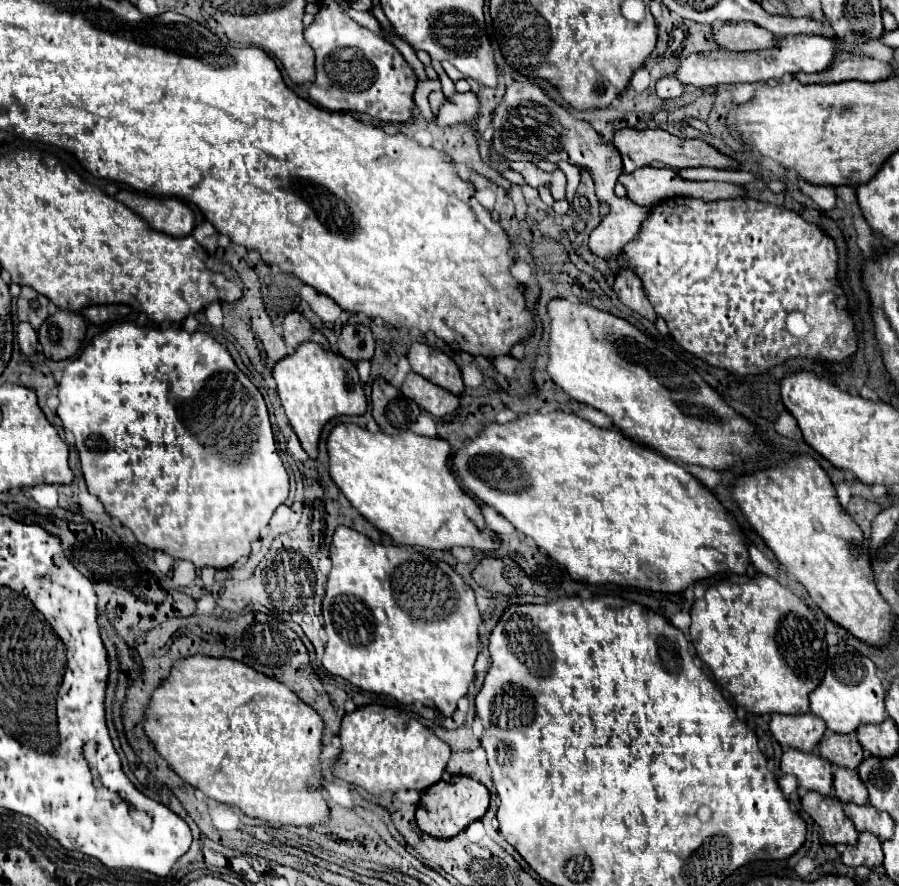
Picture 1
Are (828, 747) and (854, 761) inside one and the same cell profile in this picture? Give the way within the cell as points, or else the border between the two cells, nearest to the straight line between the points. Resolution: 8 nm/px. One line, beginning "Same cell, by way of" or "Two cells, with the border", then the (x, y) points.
Same cell, by way of (838, 742)

